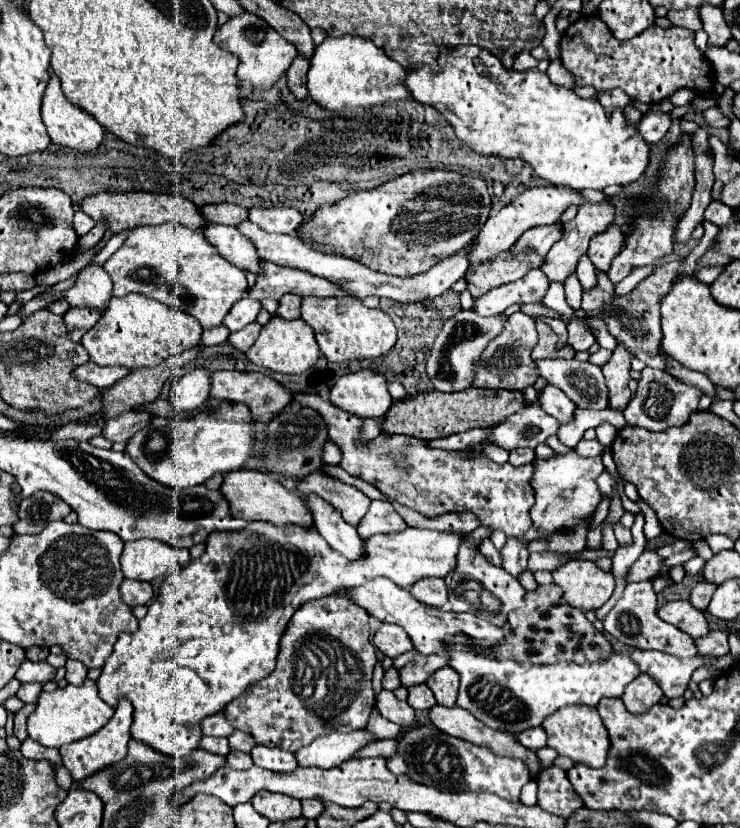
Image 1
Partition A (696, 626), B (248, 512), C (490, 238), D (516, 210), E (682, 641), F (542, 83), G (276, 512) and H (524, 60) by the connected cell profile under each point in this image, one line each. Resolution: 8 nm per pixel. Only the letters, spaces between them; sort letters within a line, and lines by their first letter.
A
B G
C D
E
F
H

